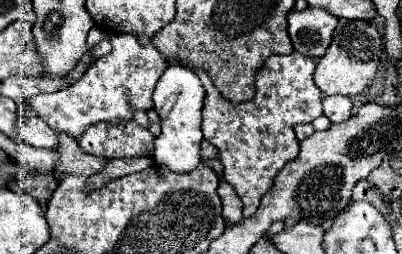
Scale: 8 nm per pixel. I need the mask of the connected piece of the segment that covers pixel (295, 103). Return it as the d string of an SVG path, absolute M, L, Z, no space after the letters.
M300 54L270 56L256 76L256 96L252 102L226 102L210 78L198 70L206 98L202 108L202 134L218 148L224 166L224 180L234 186L244 202L244 216L252 216L266 192L274 186L276 174L300 152L294 126L308 124L322 116L322 92L312 80L316 64Z

